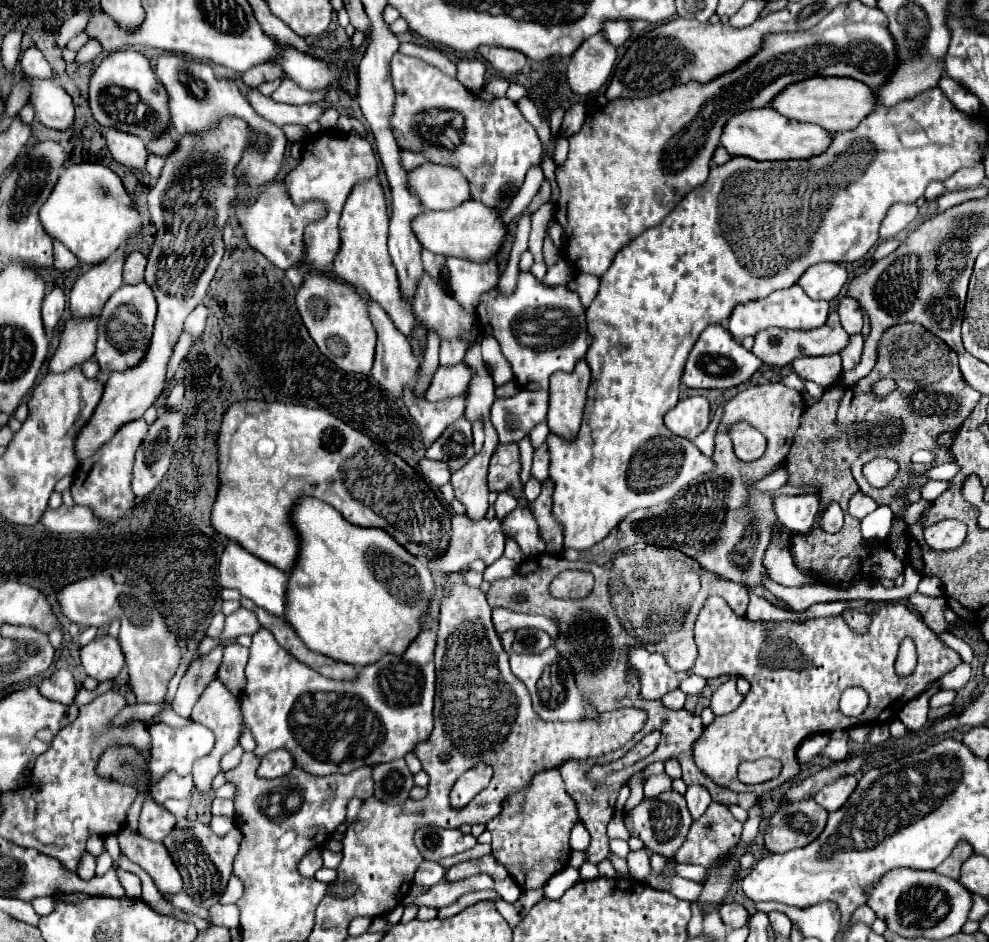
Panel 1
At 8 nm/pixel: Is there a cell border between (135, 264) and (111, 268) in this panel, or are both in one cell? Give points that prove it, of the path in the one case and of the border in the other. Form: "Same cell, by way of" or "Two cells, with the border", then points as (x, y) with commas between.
Two cells, with the border (124, 284), (122, 273), (127, 254)

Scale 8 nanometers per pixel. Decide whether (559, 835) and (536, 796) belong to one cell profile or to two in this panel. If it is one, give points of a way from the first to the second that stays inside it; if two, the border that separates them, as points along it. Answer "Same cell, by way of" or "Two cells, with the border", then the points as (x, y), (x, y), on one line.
Same cell, by way of (546, 837)

